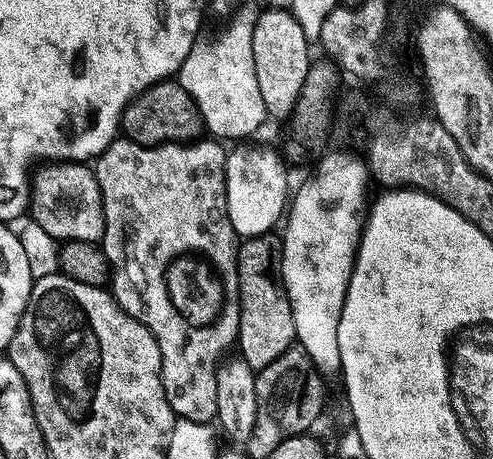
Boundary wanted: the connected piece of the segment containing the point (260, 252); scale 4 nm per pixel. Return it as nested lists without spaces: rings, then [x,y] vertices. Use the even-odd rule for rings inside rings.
[[[276,234],[251,236],[237,248],[237,276],[239,277],[239,297],[241,298],[241,320],[236,346],[241,347],[240,362],[246,363],[254,373],[267,369],[287,348],[294,346],[295,317],[291,317],[291,301],[281,276],[281,239]]]

